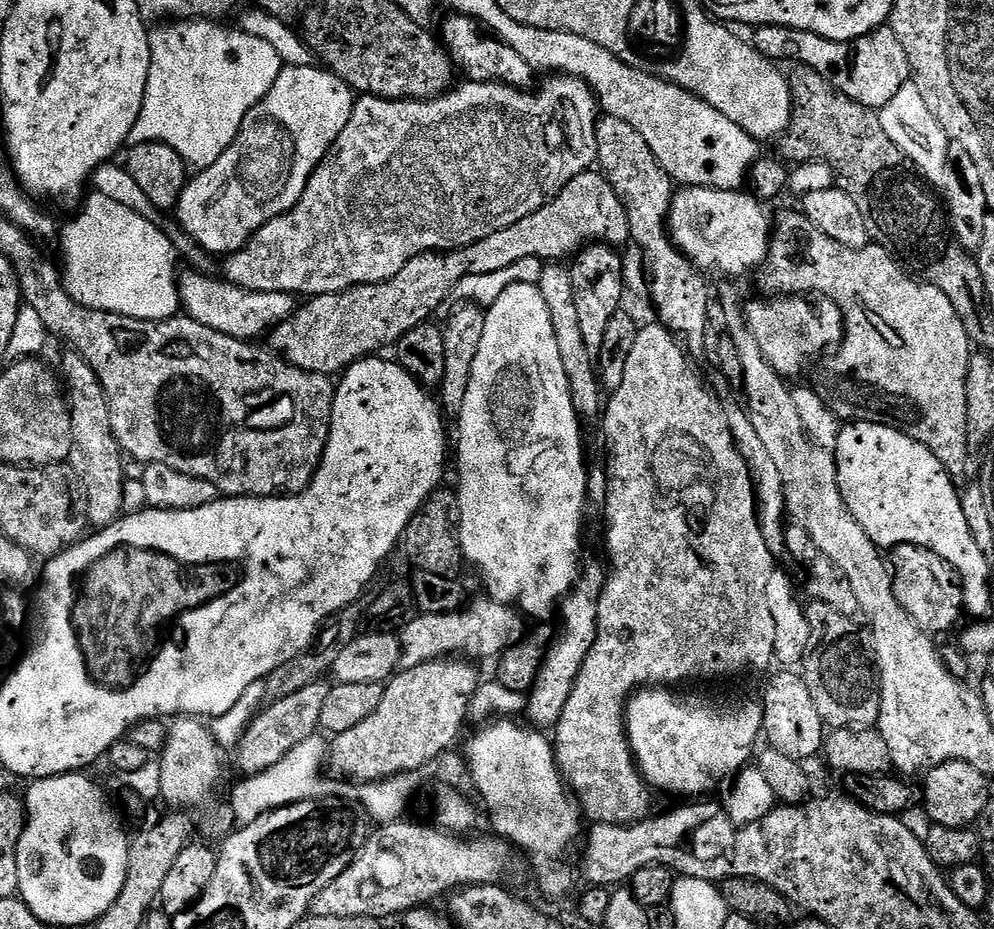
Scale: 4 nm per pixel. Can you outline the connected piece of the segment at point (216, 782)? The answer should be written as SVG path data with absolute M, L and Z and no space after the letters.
M179 717L168 729L168 742L160 754L161 799L180 810L210 805L216 798L222 780L223 755L211 729L193 717Z

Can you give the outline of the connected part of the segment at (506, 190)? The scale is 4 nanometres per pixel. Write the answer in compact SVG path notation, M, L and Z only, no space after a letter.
M563 74L553 75L545 80L548 81L541 86L540 93L499 82L464 82L461 88L453 87L447 94L438 96L435 100L382 100L379 96L361 95L353 109L348 129L340 135L330 159L321 164L312 176L312 181L304 192L304 199L285 216L271 220L260 228L247 248L227 257L227 279L251 292L290 292L301 297L304 295L304 298L329 296L332 292L345 292L348 288L357 288L363 284L381 284L397 276L410 261L422 254L471 248L472 245L490 238L490 234L498 234L498 230L506 230L506 226L514 226L514 222L530 218L530 214L542 210L551 200L555 200L571 180L589 171L597 163L602 143L602 132L598 124L596 128L596 119L602 116L602 112L598 107L598 97L588 87L588 83L576 76Z

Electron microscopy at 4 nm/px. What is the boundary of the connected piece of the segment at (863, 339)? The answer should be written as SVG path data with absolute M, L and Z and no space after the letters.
M803 215L788 216L784 221L779 221L778 233L774 238L774 247L769 253L766 267L763 269L764 288L768 294L775 294L777 297L790 296L793 294L812 294L808 292L820 292L825 300L833 300L844 313L846 321L846 335L842 347L835 353L836 357L828 364L828 369L824 372L824 388L822 395L824 403L829 405L836 419L841 422L874 422L882 426L899 428L910 438L914 438L922 446L926 446L942 462L944 469L952 475L952 479L963 482L972 472L972 448L968 445L970 441L970 429L968 426L968 368L972 365L972 353L974 351L974 341L968 335L964 319L954 308L954 302L932 284L921 282L915 275L906 271L905 265L887 247L869 246L866 248L851 248L842 246L842 242L834 242L830 234L824 234L822 230L814 227Z

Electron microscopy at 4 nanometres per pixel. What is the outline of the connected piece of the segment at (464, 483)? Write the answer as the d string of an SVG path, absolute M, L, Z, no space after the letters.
M519 284L518 286L510 286L510 290L506 290L506 294L502 294L502 298L498 298L496 304L491 305L490 311L487 313L484 321L484 332L480 336L480 343L478 351L480 353L476 356L476 377L468 384L468 401L465 402L464 408L464 421L460 424L460 488L458 487L458 495L460 497L460 509L464 515L462 521L462 532L467 539L463 541L464 554L469 561L472 560L480 567L480 572L484 575L484 580L488 583L487 592L493 599L500 604L506 604L509 606L515 606L525 617L531 618L531 616L537 616L537 621L544 622L548 615L552 611L561 607L562 601L568 596L570 592L575 589L581 575L582 575L582 563L580 564L580 535L584 532L584 507L588 504L588 464L584 461L584 436L580 433L580 424L582 425L582 417L576 410L576 399L572 396L572 386L570 384L570 378L566 374L566 366L564 365L564 358L562 356L562 350L558 344L558 334L556 333L554 326L554 318L552 317L550 306L547 305L546 298L540 293L539 287L534 284Z

